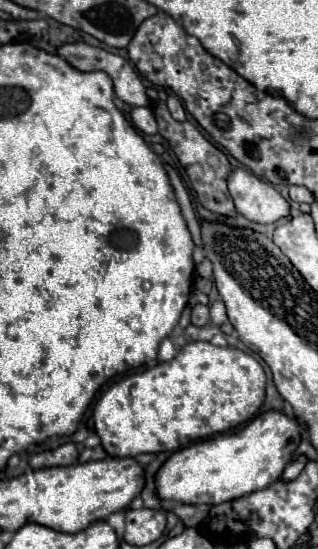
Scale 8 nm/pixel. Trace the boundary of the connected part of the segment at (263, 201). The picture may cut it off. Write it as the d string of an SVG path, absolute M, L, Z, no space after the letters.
M235 169L231 173L229 193L237 211L255 223L275 223L291 213L281 193L247 169Z

